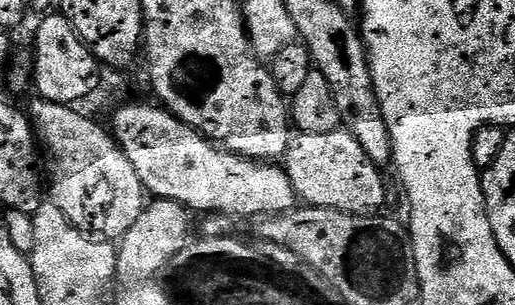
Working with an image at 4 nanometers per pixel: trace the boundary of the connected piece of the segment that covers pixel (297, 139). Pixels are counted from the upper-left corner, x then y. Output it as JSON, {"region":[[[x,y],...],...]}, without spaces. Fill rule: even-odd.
{"region":[[[344,128],[314,134],[294,133],[285,150],[283,169],[291,180],[294,195],[306,206],[373,216],[380,206],[386,205],[387,186],[381,179],[382,171],[359,148],[359,140]]]}

